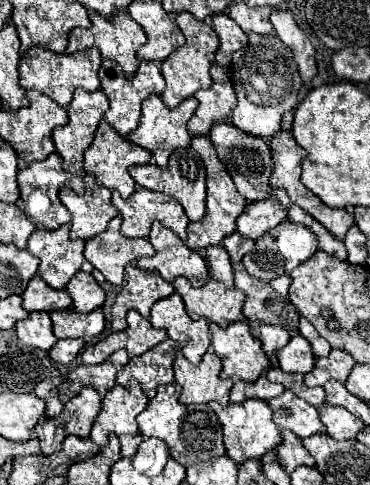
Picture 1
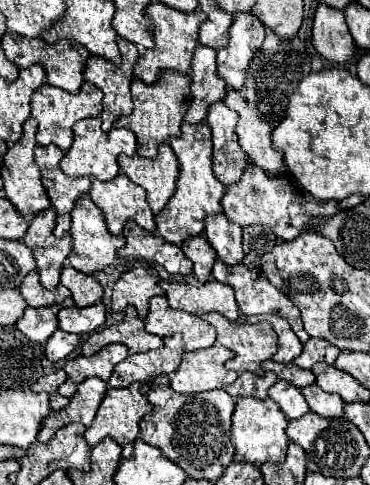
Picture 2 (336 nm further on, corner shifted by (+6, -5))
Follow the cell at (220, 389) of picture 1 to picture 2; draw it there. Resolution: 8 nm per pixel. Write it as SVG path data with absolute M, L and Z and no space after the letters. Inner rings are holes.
M222 345L184 353L180 369L170 375L170 387L178 393L202 393L226 387L238 377L236 371L228 371L224 367L230 357L234 357L234 353Z

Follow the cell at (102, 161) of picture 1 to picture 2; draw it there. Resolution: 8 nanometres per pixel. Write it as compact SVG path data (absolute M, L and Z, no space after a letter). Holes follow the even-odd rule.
M82 119L74 127L74 143L60 161L62 173L70 177L96 177L100 181L112 181L118 175L118 155L136 153L136 137L130 129L112 127L108 133L100 129L100 119Z

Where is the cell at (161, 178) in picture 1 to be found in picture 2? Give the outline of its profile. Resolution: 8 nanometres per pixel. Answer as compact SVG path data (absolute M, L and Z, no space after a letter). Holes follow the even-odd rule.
M168 143L158 147L156 159L144 159L138 155L118 155L120 171L130 177L132 183L146 191L146 201L152 213L160 213L176 189L178 159Z

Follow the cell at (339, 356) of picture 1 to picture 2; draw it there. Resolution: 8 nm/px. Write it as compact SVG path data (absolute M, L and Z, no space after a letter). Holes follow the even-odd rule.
M310 337L304 343L302 353L294 359L294 365L302 367L302 369L312 369L312 365L316 365L318 361L326 361L328 365L332 365L334 359L338 357L338 353L340 353L340 349L336 345L330 345L328 341Z

